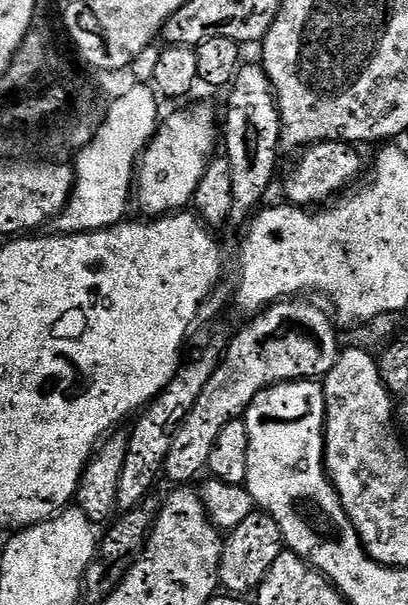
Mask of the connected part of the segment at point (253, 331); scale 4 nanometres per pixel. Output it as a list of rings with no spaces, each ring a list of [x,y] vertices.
[[[284,298],[264,308],[262,312],[252,315],[248,319],[251,321],[232,340],[230,337],[213,378],[209,378],[205,390],[201,390],[201,394],[197,398],[193,410],[187,415],[184,424],[180,424],[178,428],[174,429],[169,458],[163,467],[163,476],[171,479],[172,485],[190,485],[195,482],[191,480],[195,480],[199,475],[203,476],[207,472],[209,453],[213,450],[213,442],[217,442],[217,434],[221,434],[221,430],[225,430],[225,426],[229,426],[229,422],[246,417],[248,406],[253,402],[253,398],[257,398],[257,394],[261,394],[261,390],[274,384],[284,384],[290,380],[318,381],[327,376],[329,370],[333,370],[341,351],[341,343],[339,344],[338,338],[335,337],[336,325],[330,315],[327,317],[317,305],[310,304],[307,300],[310,299]]]

